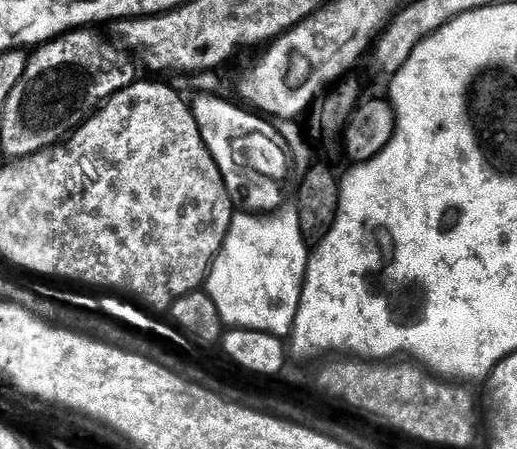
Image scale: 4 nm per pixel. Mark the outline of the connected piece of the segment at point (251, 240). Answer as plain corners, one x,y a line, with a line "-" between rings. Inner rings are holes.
282,207
276,214
254,214
245,210
234,215
221,253
213,259
207,291
215,306
219,306
222,325
230,329
250,328
256,332
266,332
282,338
288,337
293,331
293,323
301,301
301,287
305,285
305,271
309,265
311,248
301,233
296,207
284,208

